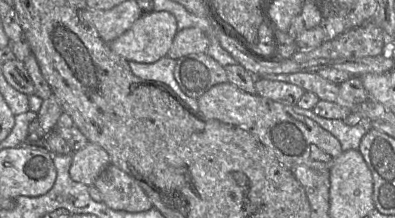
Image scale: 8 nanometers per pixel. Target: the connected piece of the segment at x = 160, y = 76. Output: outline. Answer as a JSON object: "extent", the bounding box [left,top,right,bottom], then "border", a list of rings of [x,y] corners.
{"extent":[128,56,198,110],"border":[[[165,56],[151,64],[134,61],[129,61],[128,64],[135,76],[146,81],[160,82],[169,86],[192,110],[198,109],[197,99],[187,96],[174,78],[176,60]]]}

